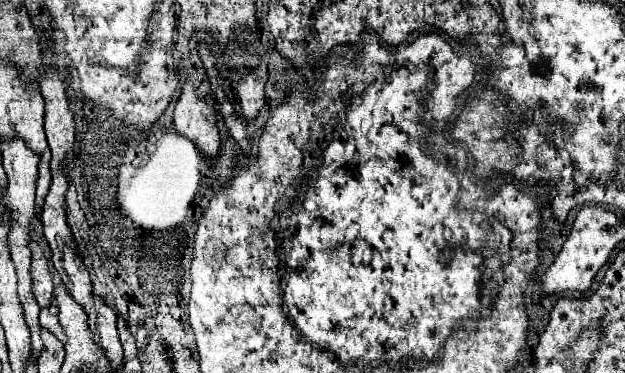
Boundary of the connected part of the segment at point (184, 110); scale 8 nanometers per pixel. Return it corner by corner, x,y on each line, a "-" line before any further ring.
192,77
186,79
182,93
174,109
174,129
178,135
188,137
204,155
218,155
218,127
214,107
196,93
196,83

